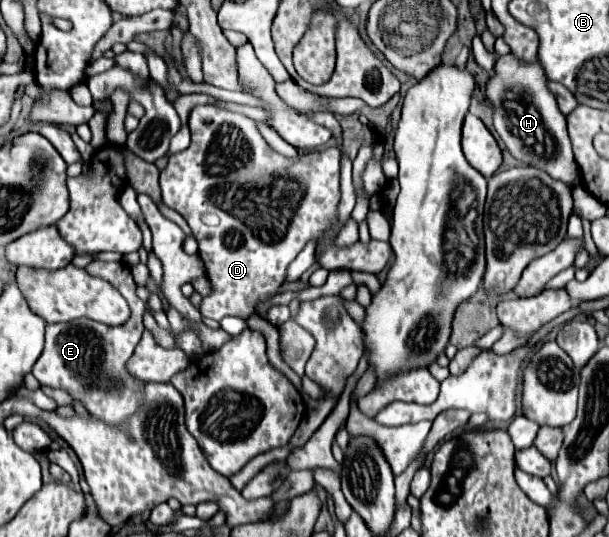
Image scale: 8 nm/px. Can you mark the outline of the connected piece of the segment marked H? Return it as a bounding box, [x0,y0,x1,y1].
[486,53,578,187]

